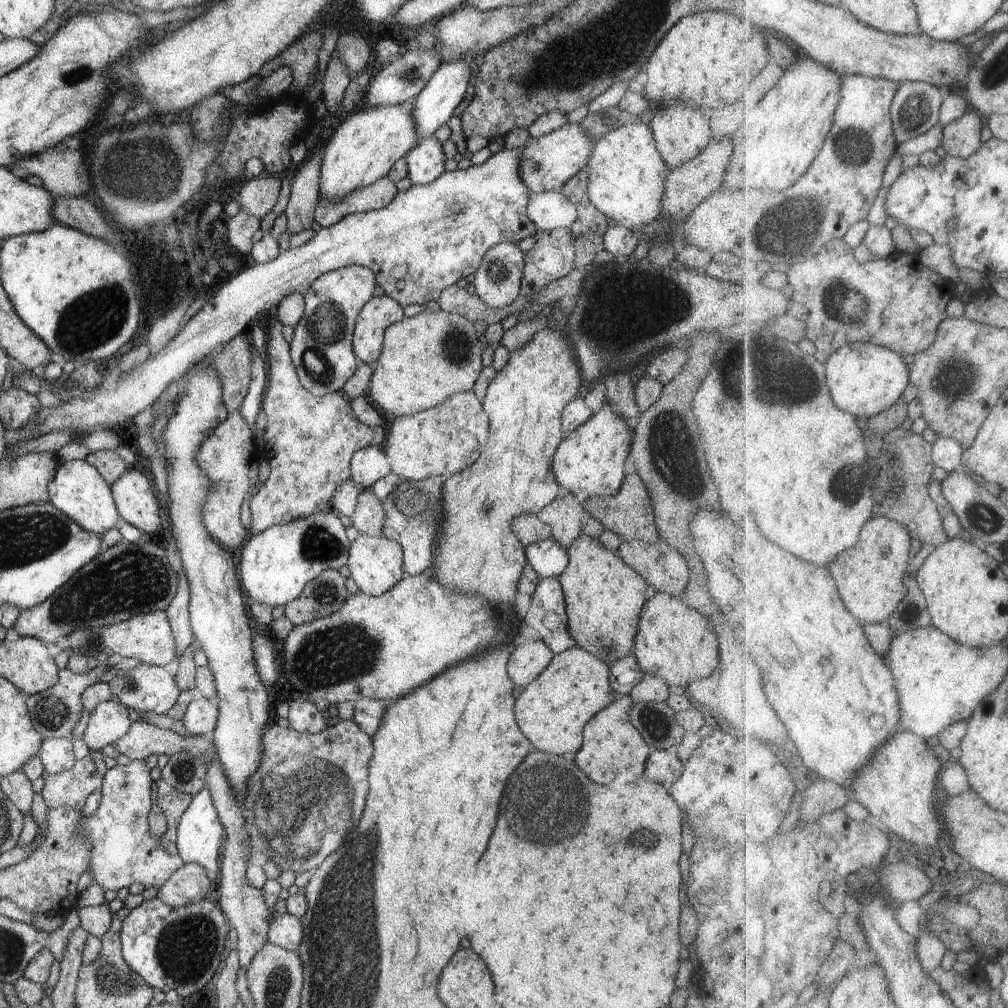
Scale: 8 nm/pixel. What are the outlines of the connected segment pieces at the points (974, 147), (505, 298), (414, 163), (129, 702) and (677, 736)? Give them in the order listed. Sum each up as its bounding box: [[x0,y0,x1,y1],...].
[[944,110,984,159],[474,242,525,308],[405,136,446,184],[108,663,181,714],[629,702,686,751]]

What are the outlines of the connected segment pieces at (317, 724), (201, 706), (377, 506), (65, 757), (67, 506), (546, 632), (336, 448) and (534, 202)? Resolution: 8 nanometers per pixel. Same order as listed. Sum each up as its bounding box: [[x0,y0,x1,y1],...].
[[289,697,330,733],[181,695,218,736],[350,489,384,537],[37,738,77,775],[47,459,120,536],[523,578,577,655],[250,318,386,536],[526,191,577,232]]

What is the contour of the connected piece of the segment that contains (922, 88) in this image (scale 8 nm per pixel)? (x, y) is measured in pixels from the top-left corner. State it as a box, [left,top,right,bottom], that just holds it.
[893,81,947,144]

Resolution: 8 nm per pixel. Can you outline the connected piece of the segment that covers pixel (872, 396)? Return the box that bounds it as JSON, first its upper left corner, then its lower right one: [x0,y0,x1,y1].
[828,344,912,420]

